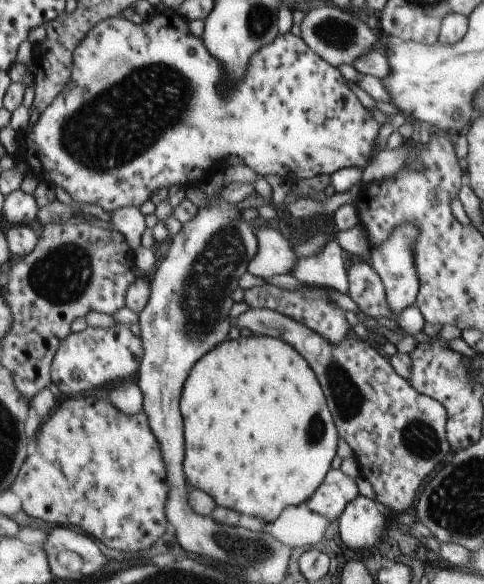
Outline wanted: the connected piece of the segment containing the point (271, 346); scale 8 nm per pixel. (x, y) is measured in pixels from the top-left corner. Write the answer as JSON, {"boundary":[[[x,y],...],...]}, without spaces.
{"boundary":[[[256,334],[249,337],[238,336],[236,339],[226,339],[224,343],[210,349],[206,355],[202,356],[202,359],[198,359],[192,365],[192,369],[186,376],[180,394],[179,413],[182,415],[184,443],[182,473],[184,473],[188,488],[204,491],[208,497],[213,499],[215,507],[226,507],[226,509],[240,513],[240,516],[256,517],[266,523],[273,522],[285,507],[304,504],[322,483],[323,477],[330,469],[332,457],[336,455],[336,441],[339,435],[334,427],[317,377],[312,373],[310,366],[306,365],[306,361],[300,357],[300,354],[278,338]]]}

